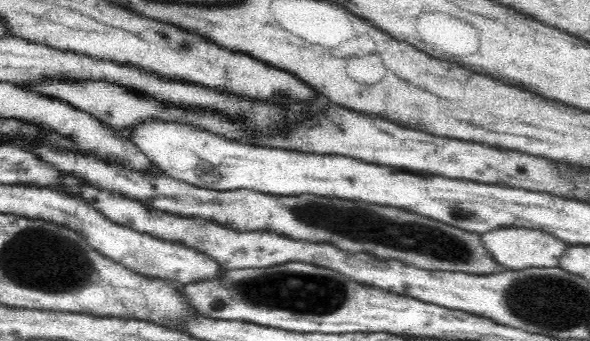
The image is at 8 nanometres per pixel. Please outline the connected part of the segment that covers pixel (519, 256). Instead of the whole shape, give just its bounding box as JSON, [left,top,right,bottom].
[481,226,568,271]

